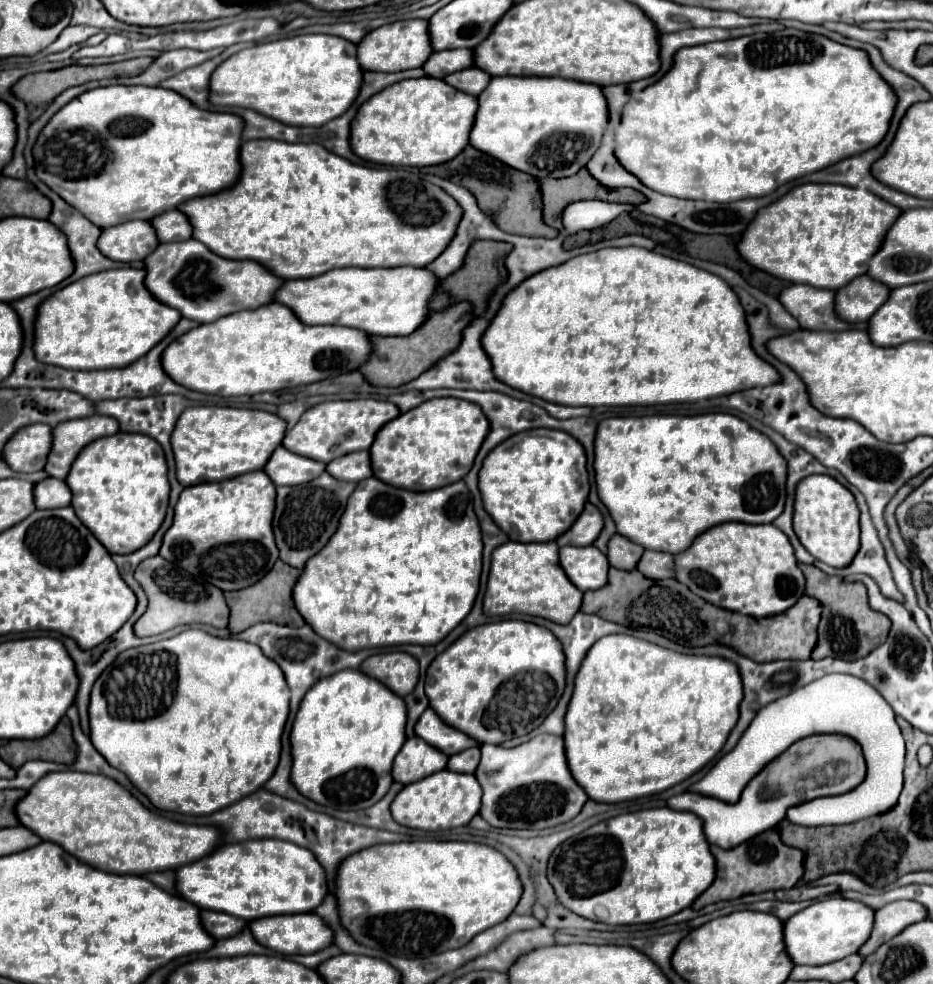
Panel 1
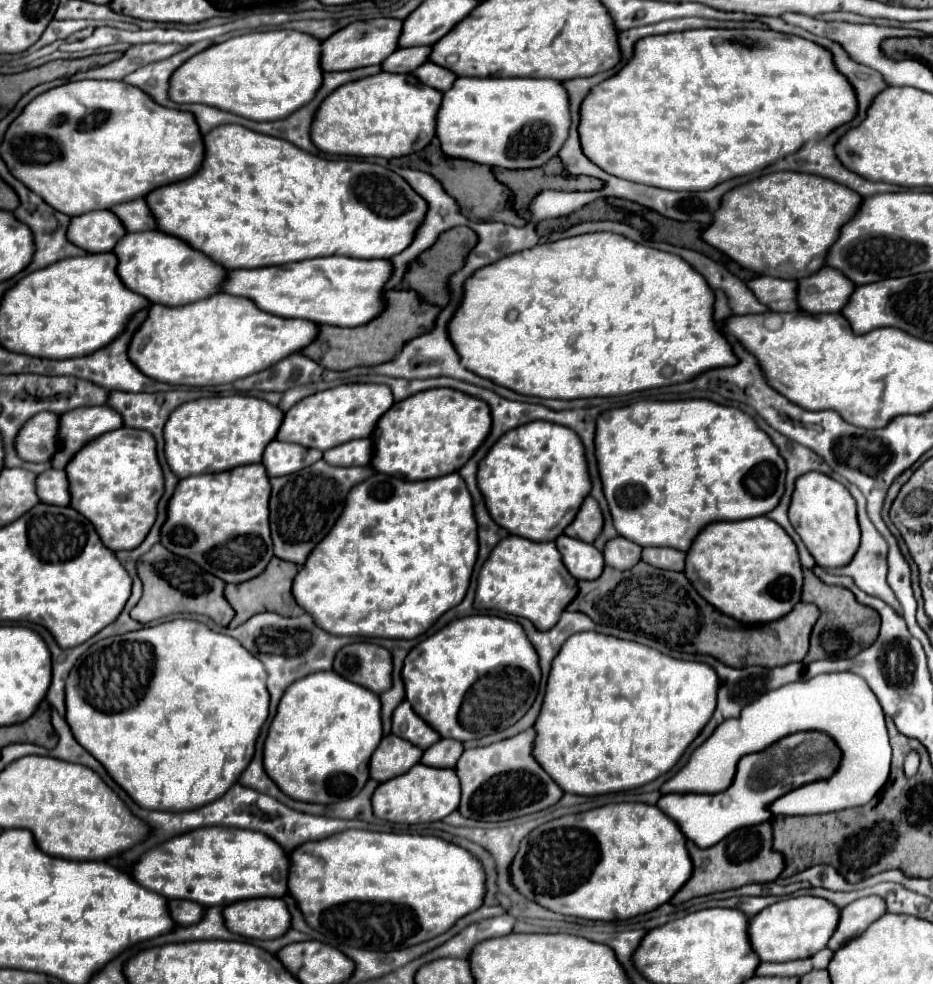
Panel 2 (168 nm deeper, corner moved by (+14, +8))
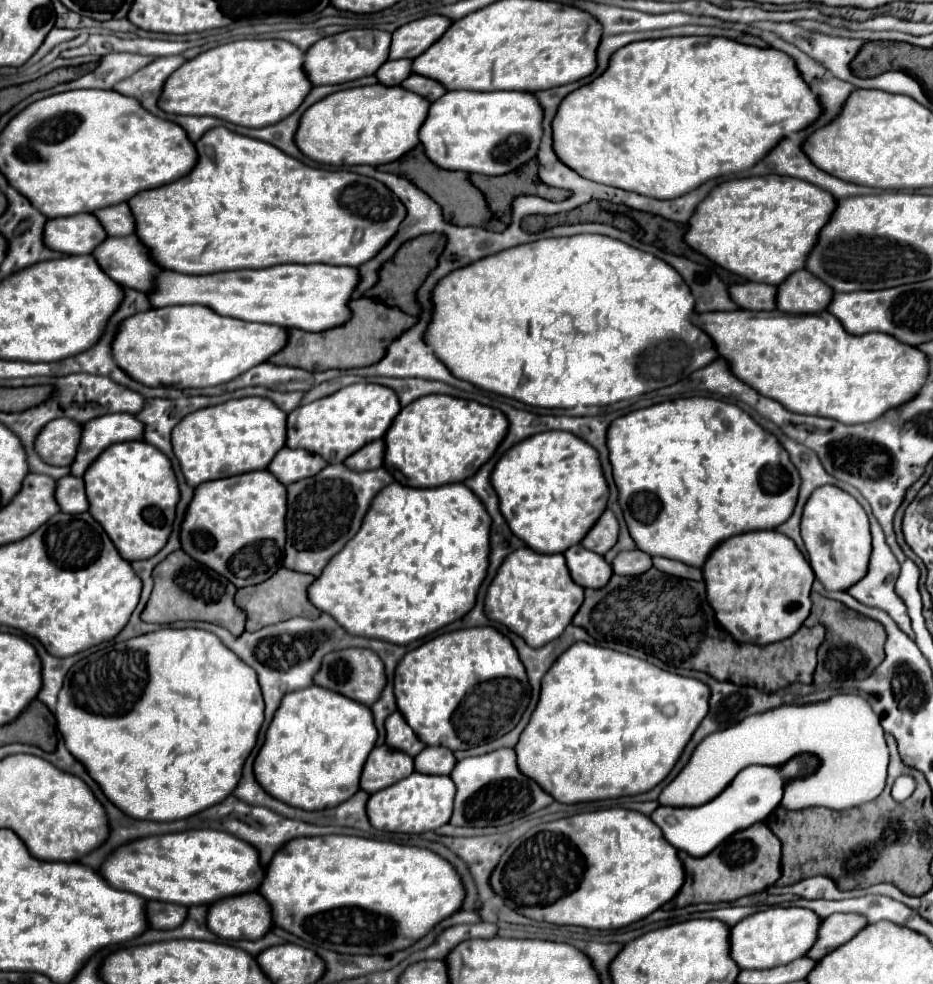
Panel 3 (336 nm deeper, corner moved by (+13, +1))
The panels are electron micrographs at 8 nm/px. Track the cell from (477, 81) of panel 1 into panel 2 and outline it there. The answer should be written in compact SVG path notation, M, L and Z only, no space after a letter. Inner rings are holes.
M424 62L424 66L418 66L418 70L414 70L412 76L416 76L422 84L432 86L434 90L440 90L440 92L450 90L450 86L456 80L456 74L452 74L450 70L446 70L442 66L436 66L432 62Z

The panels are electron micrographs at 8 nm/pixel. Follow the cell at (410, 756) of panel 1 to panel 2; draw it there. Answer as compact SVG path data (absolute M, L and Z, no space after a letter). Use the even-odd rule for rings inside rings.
M388 734L382 738L380 746L374 750L370 758L370 778L378 782L386 782L400 774L406 774L414 764L422 758L422 750L412 746L410 742Z

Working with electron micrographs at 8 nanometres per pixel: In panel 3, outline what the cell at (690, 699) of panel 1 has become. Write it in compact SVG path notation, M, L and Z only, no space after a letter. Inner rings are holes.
M573 643L543 677L537 709L515 745L517 763L527 777L533 777L559 803L645 793L669 775L707 711L709 687L705 683L669 673L627 653L589 643Z

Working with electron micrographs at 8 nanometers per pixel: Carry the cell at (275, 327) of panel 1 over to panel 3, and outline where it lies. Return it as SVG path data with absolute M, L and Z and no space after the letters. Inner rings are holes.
M171 305L171 307L149 309L145 313L137 313L125 319L113 341L113 359L117 359L117 365L125 369L129 377L147 387L203 389L233 381L247 369L265 363L271 355L279 353L285 347L285 341L287 341L287 329L279 325L249 323L243 319L223 317L205 305Z

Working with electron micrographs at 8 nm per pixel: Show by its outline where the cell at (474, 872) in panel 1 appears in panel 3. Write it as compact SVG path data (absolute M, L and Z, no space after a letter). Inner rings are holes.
M325 835L289 841L269 863L261 895L269 901L277 927L283 927L315 947L343 955L391 955L411 947L437 923L461 911L467 893L457 869L429 849L367 837Z

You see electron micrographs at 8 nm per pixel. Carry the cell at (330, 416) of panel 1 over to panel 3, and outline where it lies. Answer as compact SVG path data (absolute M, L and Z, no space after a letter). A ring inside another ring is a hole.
M375 383L349 385L329 397L291 411L287 415L287 445L313 451L325 457L327 463L341 463L363 445L381 439L399 411L401 405L393 389Z

